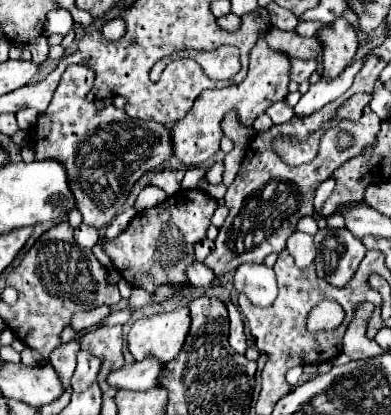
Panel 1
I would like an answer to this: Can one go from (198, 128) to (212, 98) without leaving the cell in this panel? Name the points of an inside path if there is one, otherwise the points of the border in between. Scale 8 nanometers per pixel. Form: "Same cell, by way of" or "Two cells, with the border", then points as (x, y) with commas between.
Same cell, by way of (210, 115)

